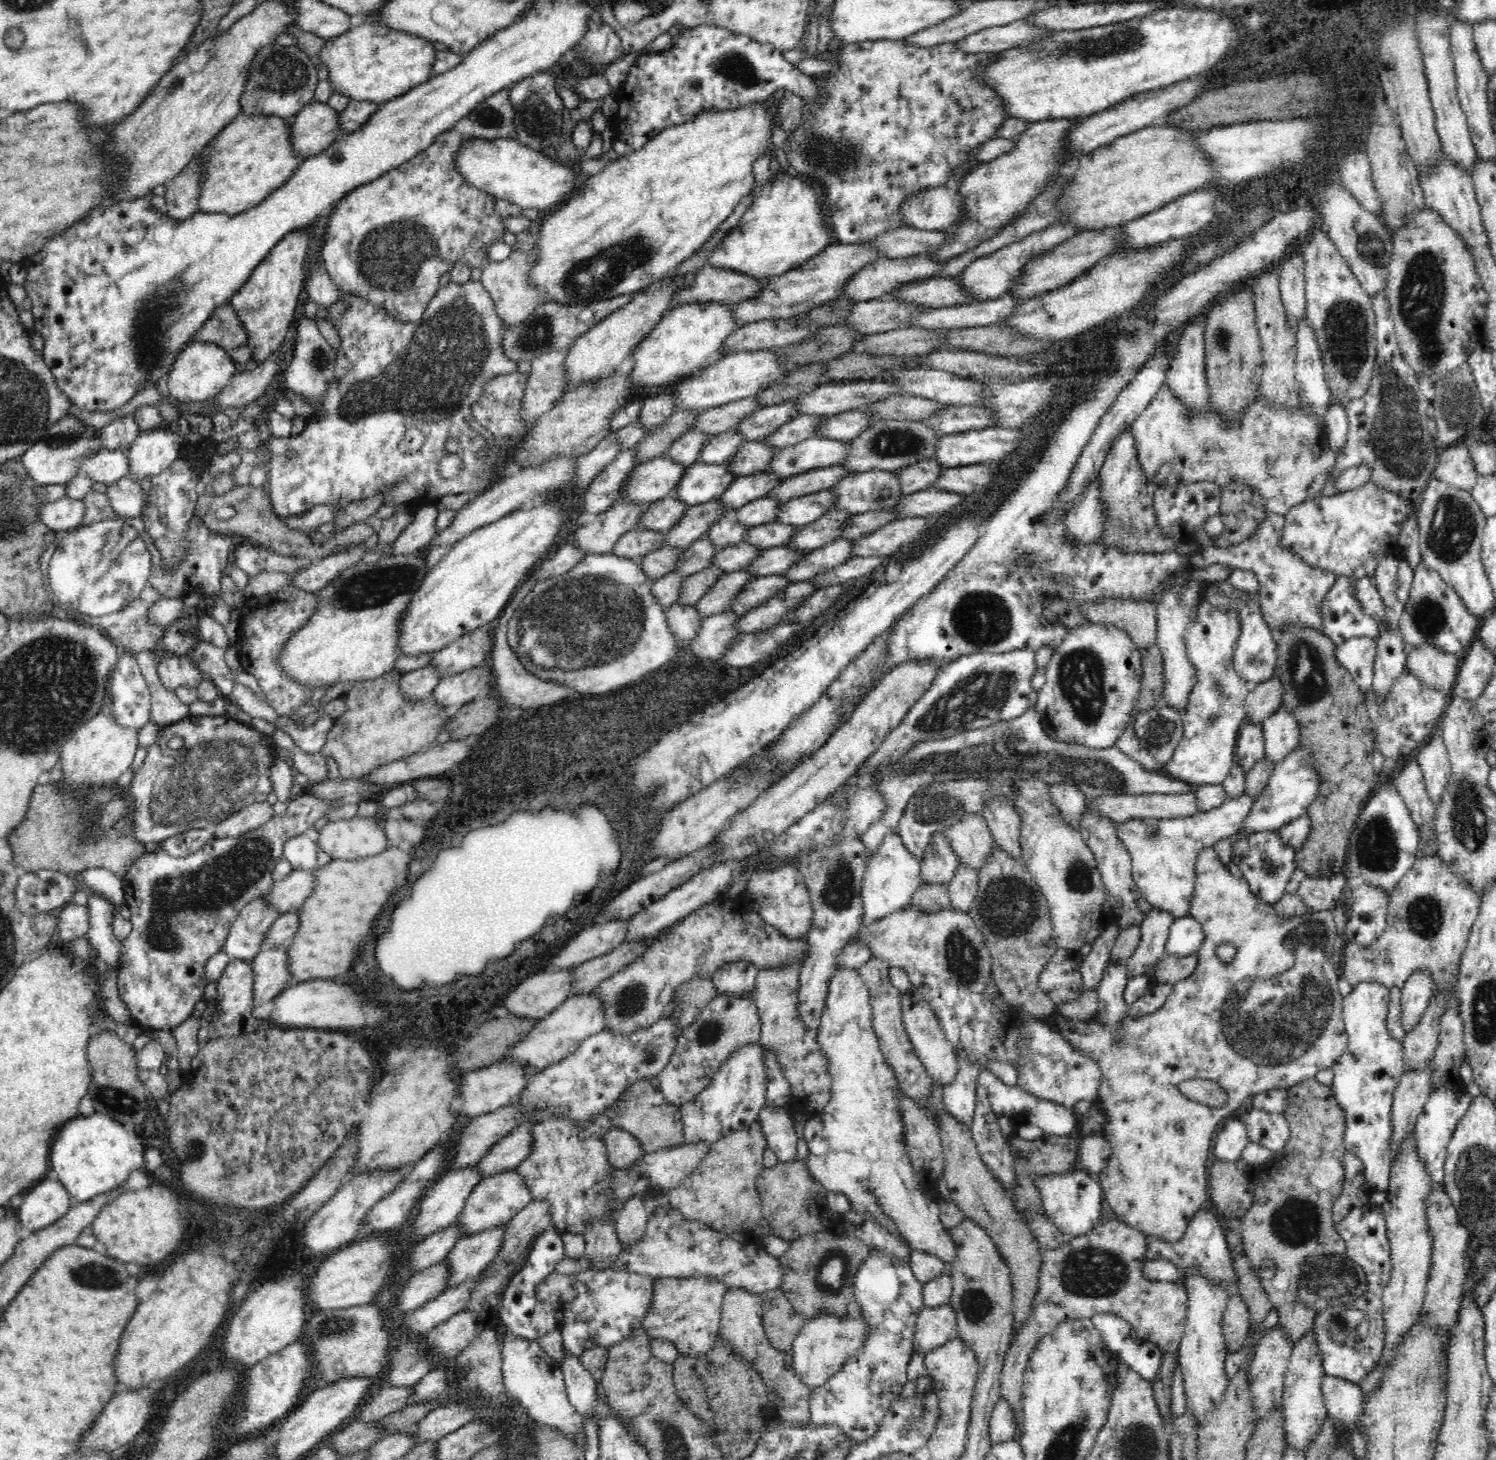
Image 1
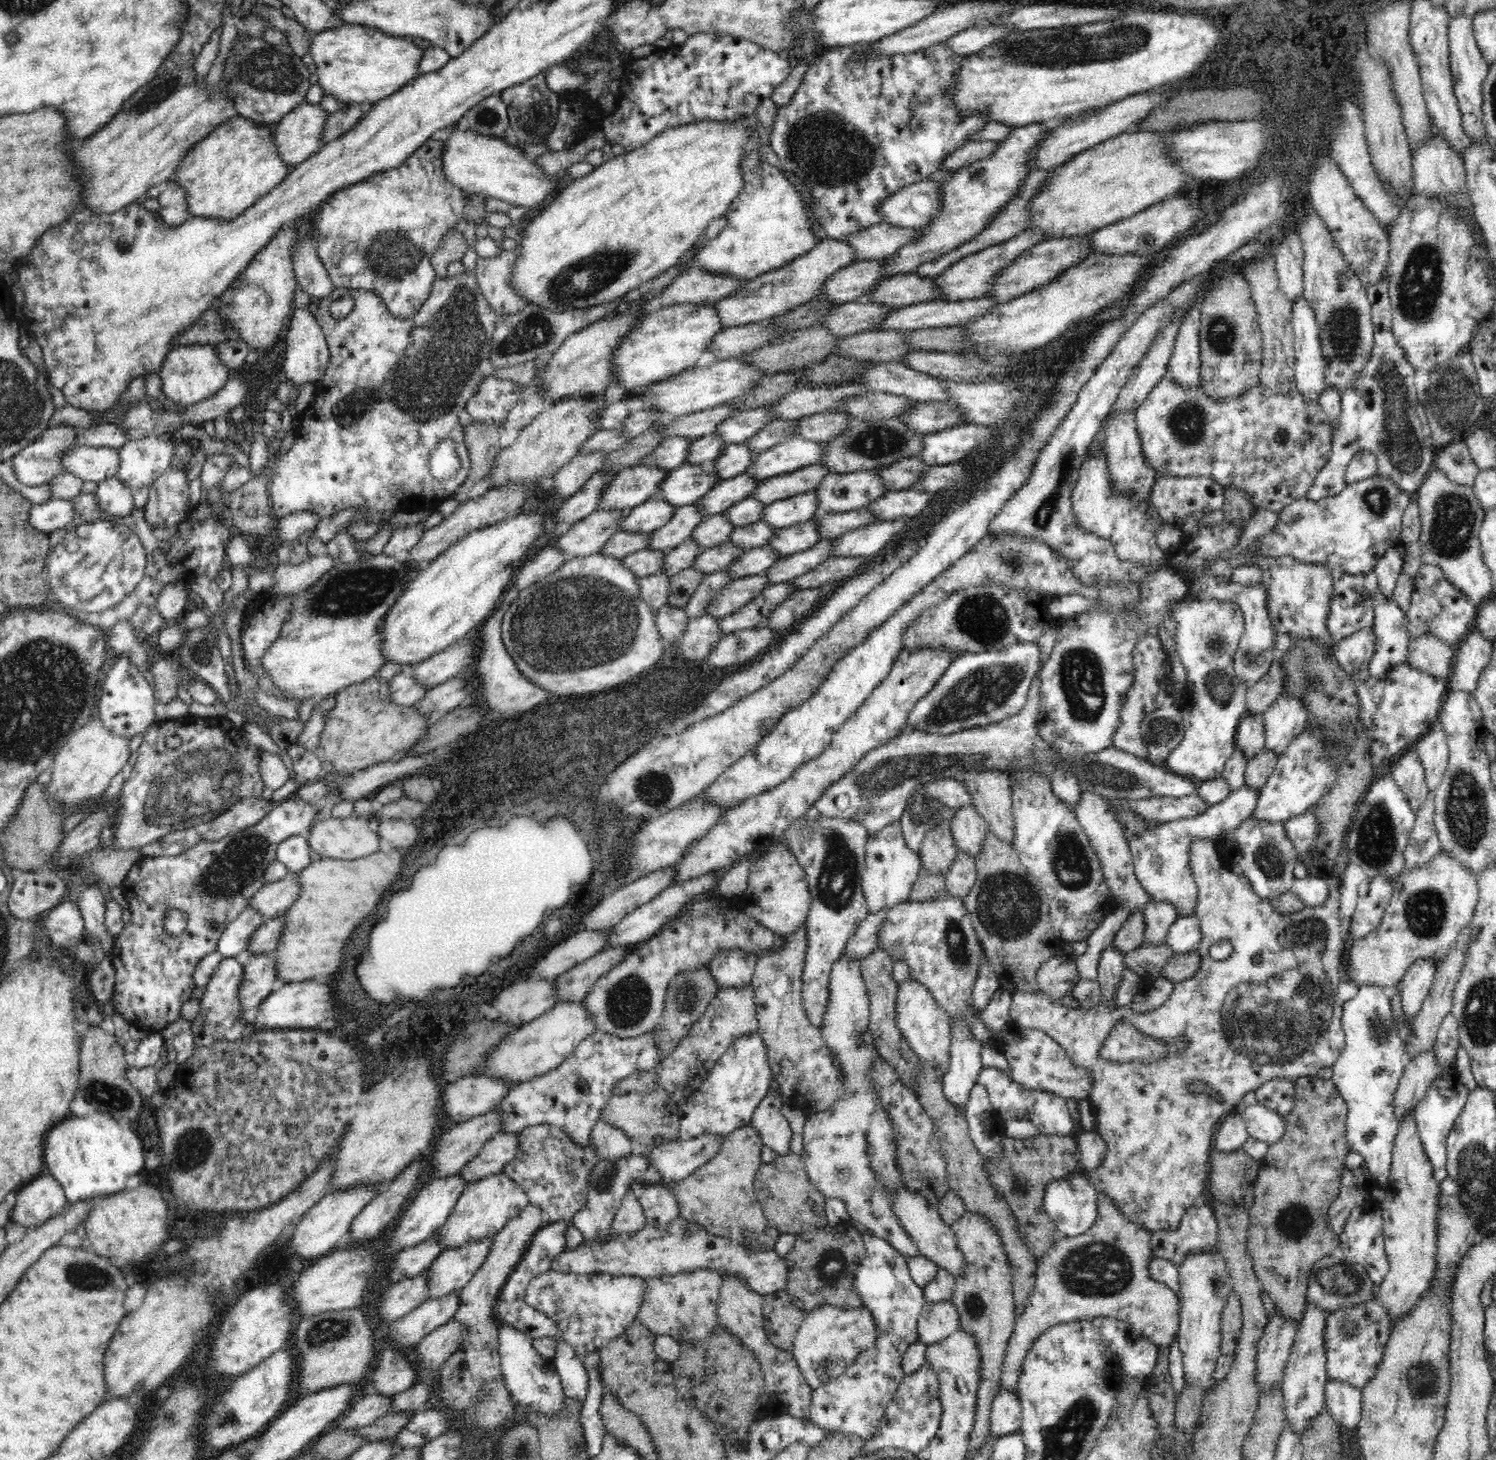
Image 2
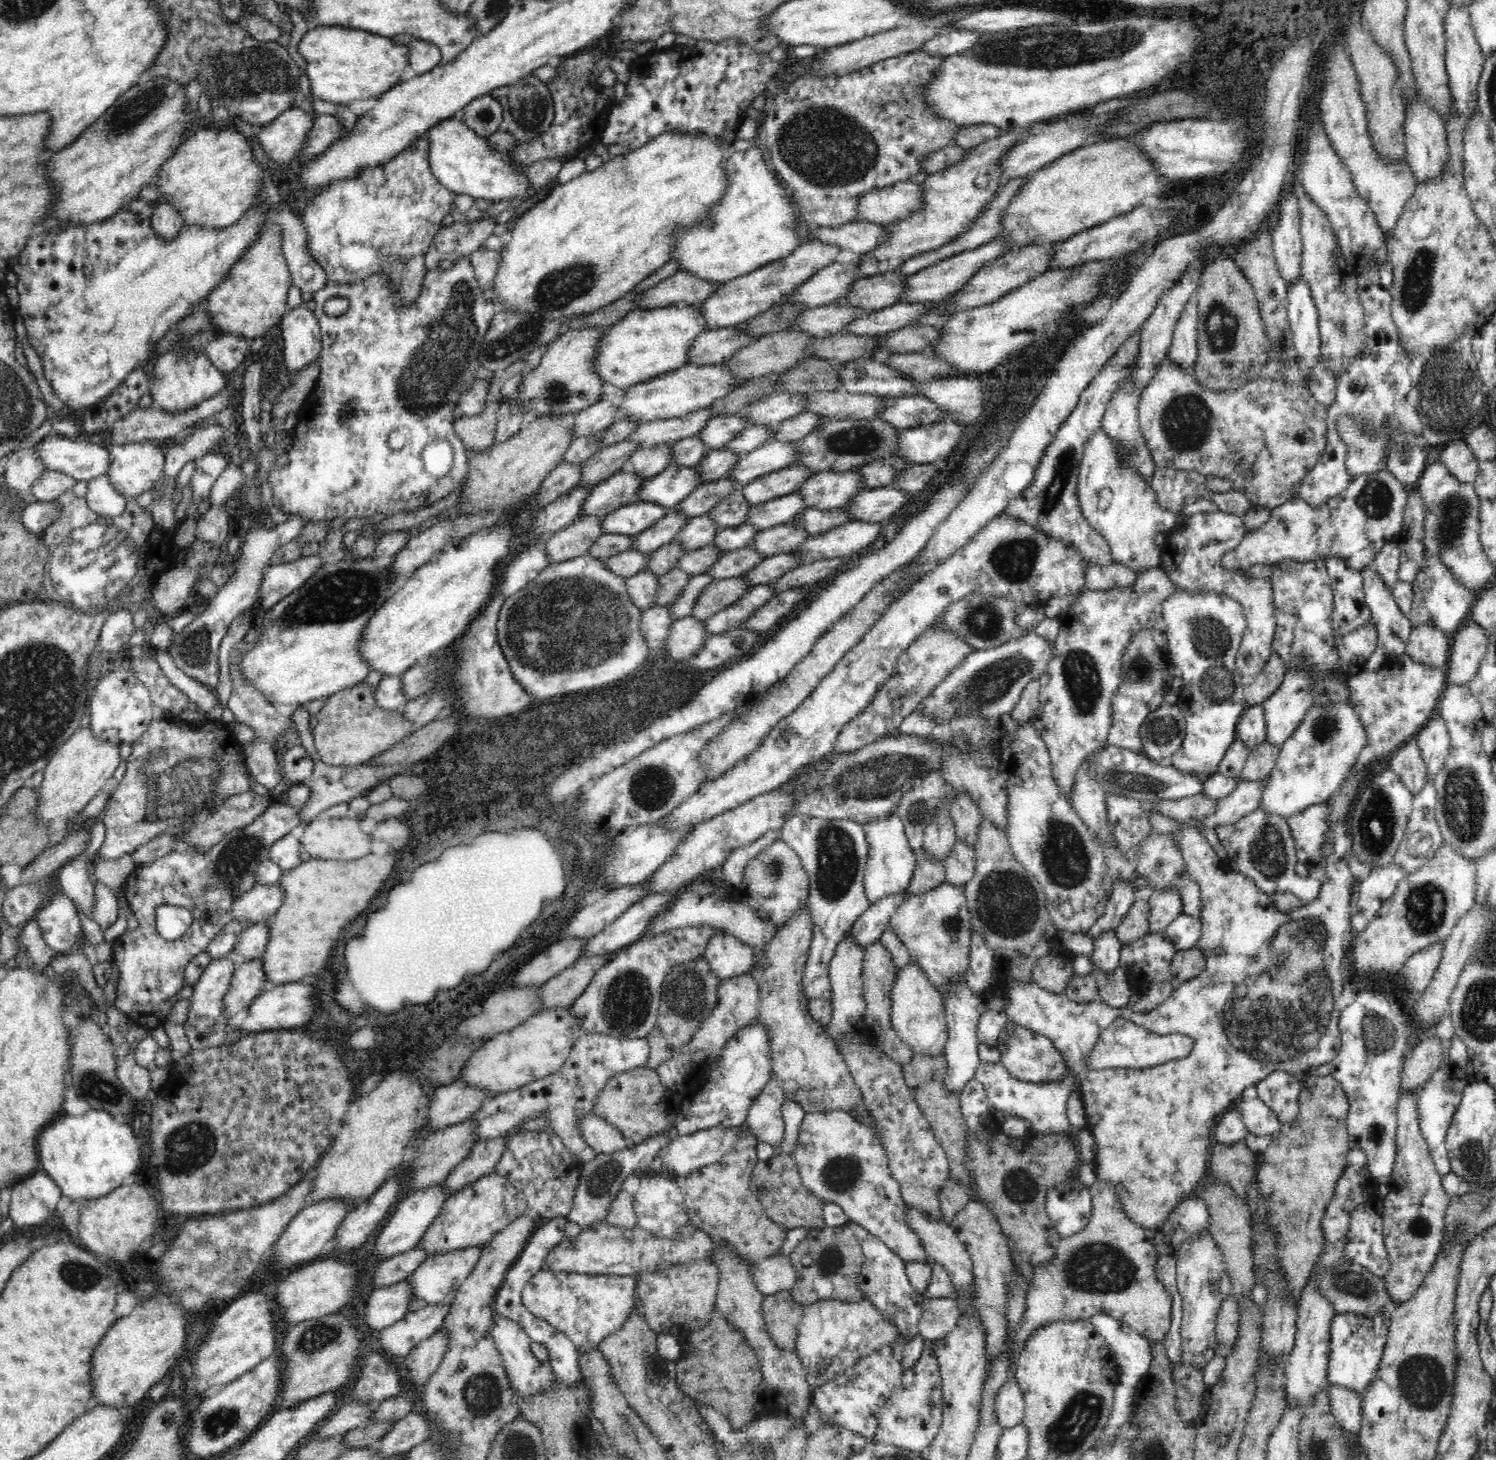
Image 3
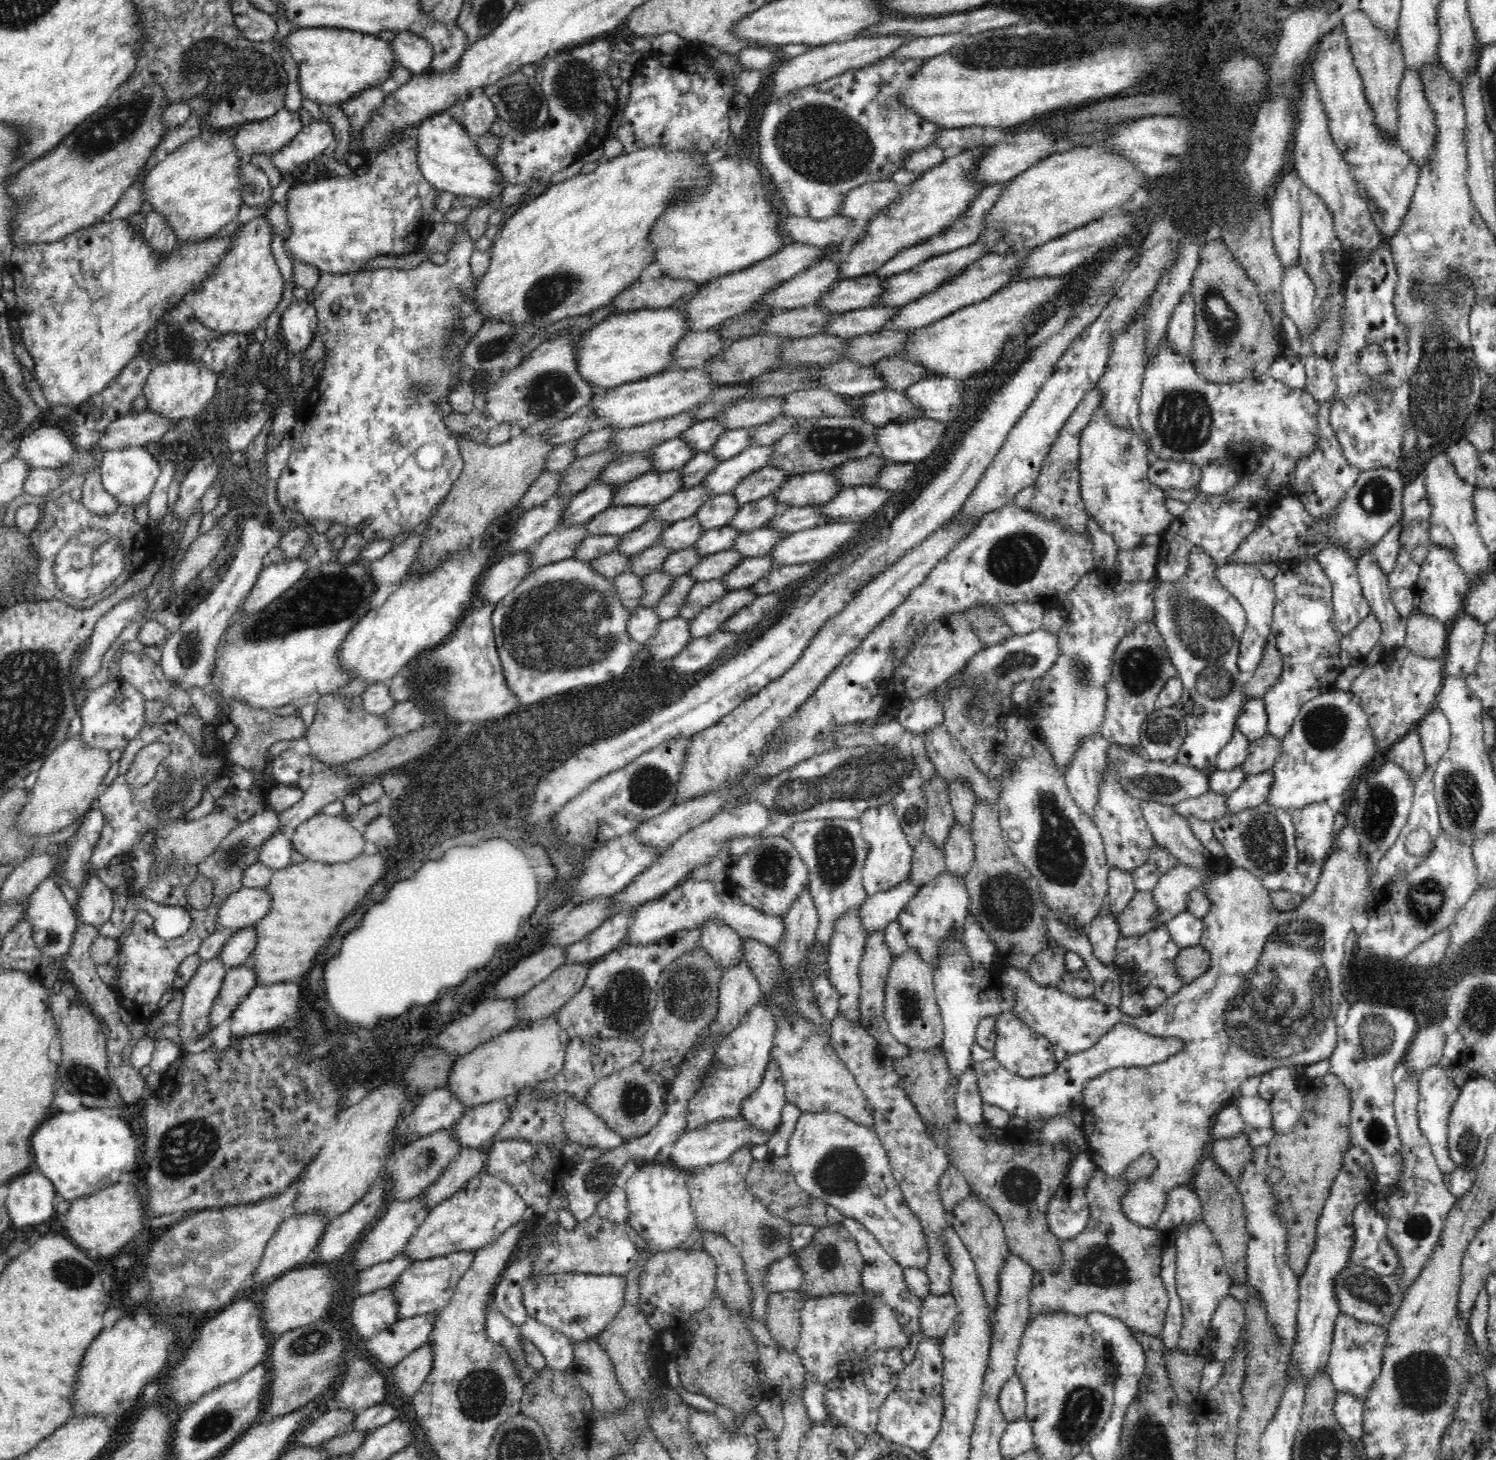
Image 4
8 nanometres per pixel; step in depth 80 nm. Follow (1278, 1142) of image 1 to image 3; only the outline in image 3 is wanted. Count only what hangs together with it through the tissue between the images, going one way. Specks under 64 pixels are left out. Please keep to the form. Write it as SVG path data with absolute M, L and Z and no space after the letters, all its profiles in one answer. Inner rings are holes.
M1250 1085L1243 1090L1238 1111L1249 1132L1256 1136L1274 1136L1280 1132L1282 1124L1276 1114L1262 1100L1256 1098L1256 1086Z

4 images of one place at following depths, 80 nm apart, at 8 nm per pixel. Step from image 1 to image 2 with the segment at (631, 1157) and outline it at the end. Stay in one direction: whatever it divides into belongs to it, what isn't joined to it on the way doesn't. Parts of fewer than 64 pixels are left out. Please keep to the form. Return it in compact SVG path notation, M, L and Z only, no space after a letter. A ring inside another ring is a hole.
M603 1121L596 1122L592 1127L589 1142L595 1146L600 1157L606 1157L612 1162L622 1155L633 1152L628 1135Z

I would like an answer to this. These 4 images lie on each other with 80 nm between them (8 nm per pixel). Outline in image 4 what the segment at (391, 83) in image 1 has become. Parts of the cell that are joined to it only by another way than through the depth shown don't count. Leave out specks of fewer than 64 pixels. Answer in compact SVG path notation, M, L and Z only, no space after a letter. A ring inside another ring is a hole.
M296 28L283 44L298 63L297 83L302 98L318 104L340 104L374 85L382 85L398 64L388 41L344 28Z

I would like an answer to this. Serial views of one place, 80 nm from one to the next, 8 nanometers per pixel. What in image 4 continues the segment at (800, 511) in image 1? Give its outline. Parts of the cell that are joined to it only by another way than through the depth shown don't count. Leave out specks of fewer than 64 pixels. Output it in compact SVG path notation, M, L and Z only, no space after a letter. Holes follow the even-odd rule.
M769 497L748 502L736 512L736 516L728 522L728 527L737 528L740 531L767 527L768 522L776 516L776 512L780 508L790 508L790 505L780 505L780 503Z

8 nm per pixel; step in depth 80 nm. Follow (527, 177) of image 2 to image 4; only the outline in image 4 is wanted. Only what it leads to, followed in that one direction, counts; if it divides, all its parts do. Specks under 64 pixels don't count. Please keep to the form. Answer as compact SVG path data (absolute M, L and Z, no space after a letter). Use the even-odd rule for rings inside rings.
M443 110L423 120L415 129L418 138L417 163L422 176L437 190L450 192L455 196L476 196L483 201L500 198L504 188L501 176L493 165L480 154L476 138L468 134L465 126L456 122Z

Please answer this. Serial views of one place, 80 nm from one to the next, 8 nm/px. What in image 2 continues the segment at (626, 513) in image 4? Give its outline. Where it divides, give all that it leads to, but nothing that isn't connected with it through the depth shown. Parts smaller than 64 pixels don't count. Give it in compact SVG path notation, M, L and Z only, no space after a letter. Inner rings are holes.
M660 496L650 498L646 502L642 502L640 506L632 508L632 512L622 520L622 524L619 524L619 530L642 533L654 532L672 518L676 509L676 507L668 505Z

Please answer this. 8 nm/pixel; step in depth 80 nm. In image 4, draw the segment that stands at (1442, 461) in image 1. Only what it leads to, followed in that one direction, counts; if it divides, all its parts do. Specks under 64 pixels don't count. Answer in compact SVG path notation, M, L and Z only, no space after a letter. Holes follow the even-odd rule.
M1467 437L1459 438L1446 453L1454 464L1456 474L1467 482L1468 487L1475 486L1477 482L1477 468L1479 463L1478 449L1474 447Z

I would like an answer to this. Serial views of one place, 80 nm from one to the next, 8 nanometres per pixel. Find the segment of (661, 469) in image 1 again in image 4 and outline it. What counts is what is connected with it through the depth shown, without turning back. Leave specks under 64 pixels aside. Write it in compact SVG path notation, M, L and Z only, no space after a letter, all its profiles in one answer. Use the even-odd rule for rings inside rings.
M594 482L586 490L573 495L568 503L568 508L564 510L564 520L562 520L561 526L584 525L590 522L596 514L612 508L612 494L620 486L624 485L612 487L604 483Z

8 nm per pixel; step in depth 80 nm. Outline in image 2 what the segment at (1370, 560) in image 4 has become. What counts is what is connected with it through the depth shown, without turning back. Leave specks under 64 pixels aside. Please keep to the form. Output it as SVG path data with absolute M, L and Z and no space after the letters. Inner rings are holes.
M1379 588L1369 591L1369 599L1374 611L1373 631L1376 635L1369 673L1375 679L1385 679L1395 666L1407 660L1409 623L1397 602L1388 599Z

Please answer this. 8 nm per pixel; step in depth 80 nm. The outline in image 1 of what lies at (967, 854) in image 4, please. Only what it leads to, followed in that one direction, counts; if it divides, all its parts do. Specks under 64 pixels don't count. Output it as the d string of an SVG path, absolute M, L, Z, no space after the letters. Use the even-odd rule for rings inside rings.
M959 861L957 871L947 884L951 906L969 914L975 896L978 894L978 870Z

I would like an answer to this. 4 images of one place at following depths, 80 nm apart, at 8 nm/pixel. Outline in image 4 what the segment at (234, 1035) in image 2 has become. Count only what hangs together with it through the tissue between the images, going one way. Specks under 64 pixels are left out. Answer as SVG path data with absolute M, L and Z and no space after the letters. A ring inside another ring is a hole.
M218 957L206 961L202 960L194 977L184 986L184 1001L182 1002L177 1024L180 1030L180 1041L182 1041L183 1051L196 1054L196 1052L204 1052L212 1048L212 1040L215 1038L212 1029L210 1029L210 1009L212 1009L214 1000L218 998L218 992L222 988L224 976L232 969L232 967L224 967L224 964Z

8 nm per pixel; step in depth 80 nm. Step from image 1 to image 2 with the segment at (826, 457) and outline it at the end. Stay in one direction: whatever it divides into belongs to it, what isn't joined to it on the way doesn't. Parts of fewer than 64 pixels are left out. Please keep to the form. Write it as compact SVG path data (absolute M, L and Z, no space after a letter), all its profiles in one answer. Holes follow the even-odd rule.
M790 437L772 448L755 452L746 475L756 479L770 480L772 476L794 472L802 467L821 464L823 446L802 437Z

